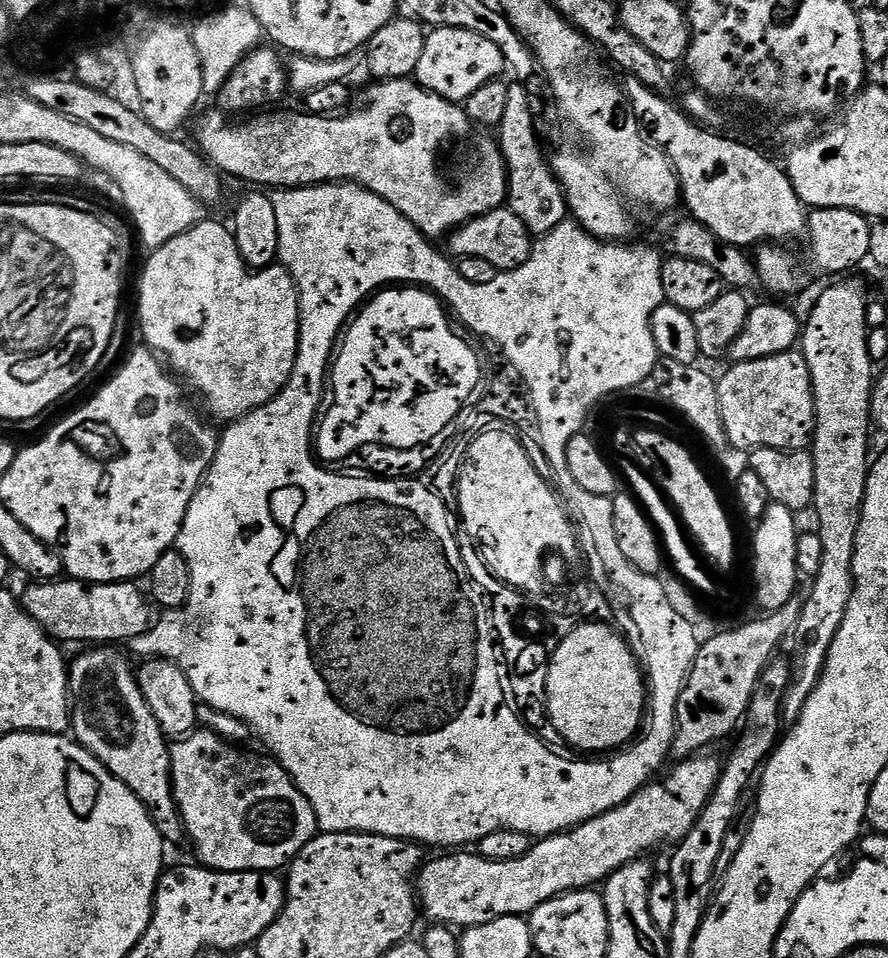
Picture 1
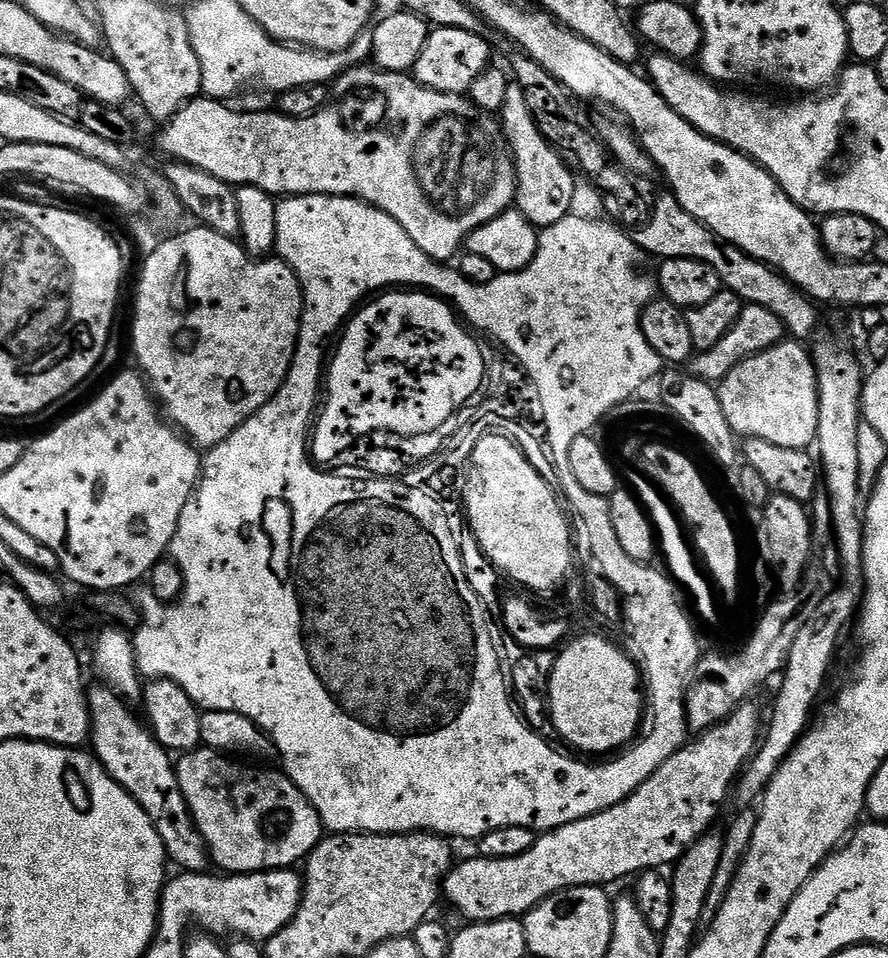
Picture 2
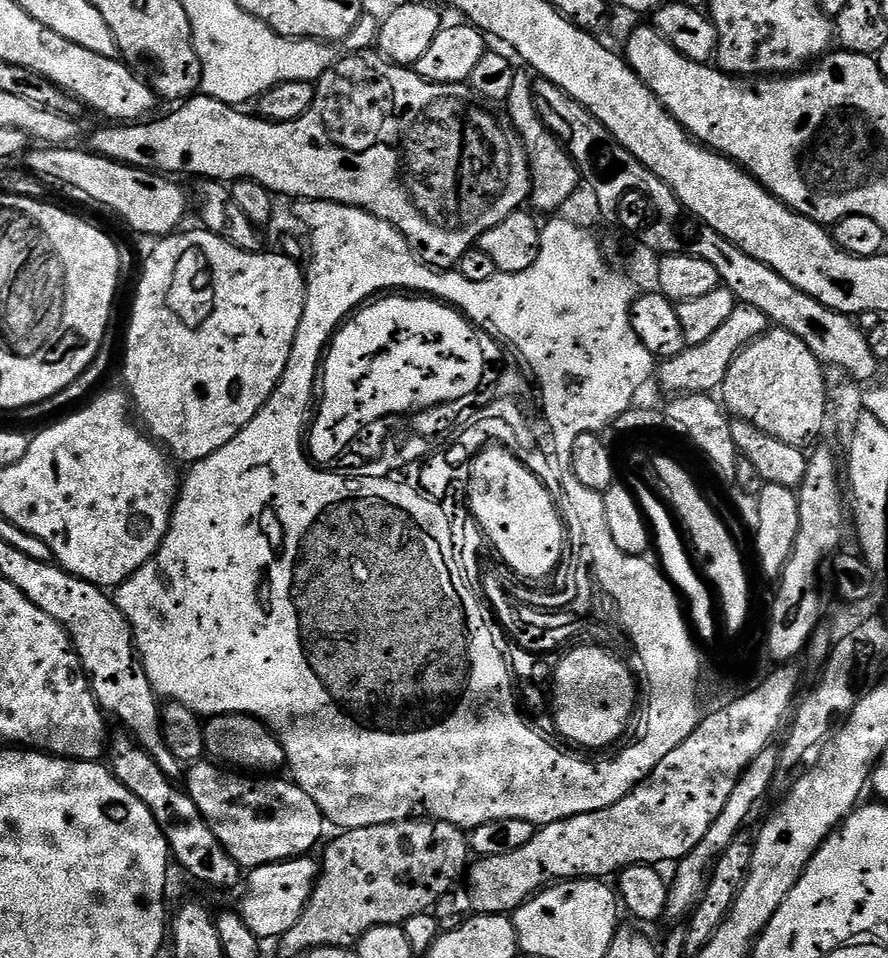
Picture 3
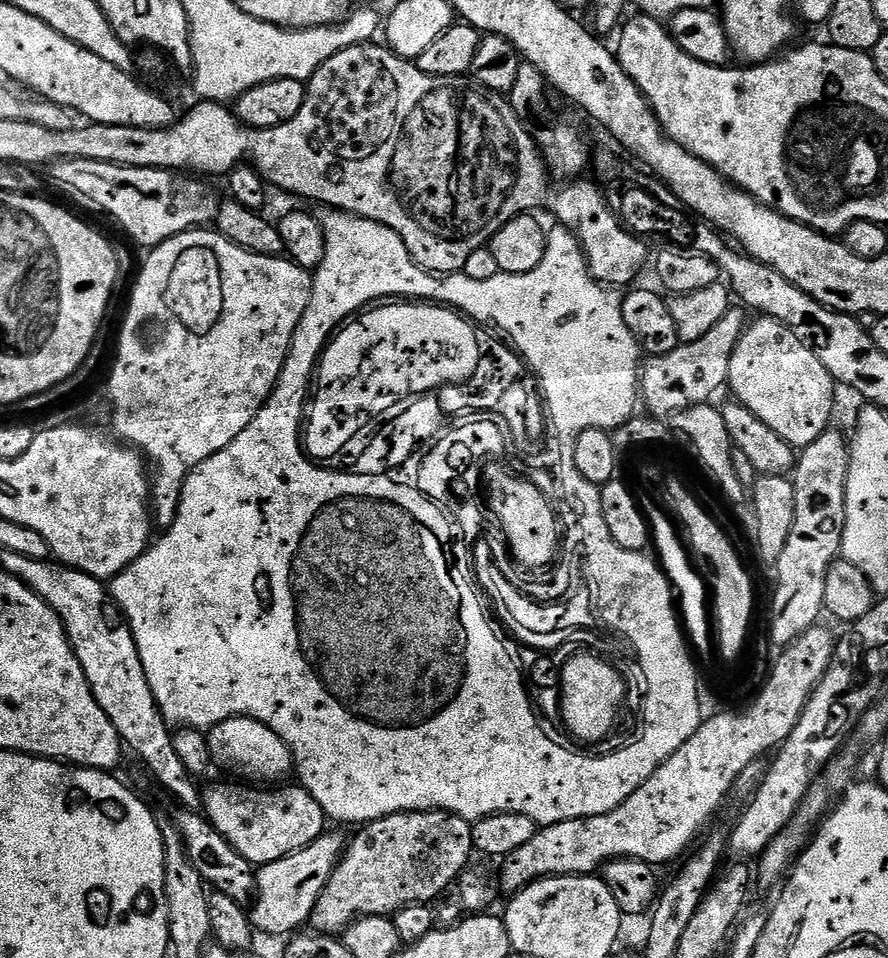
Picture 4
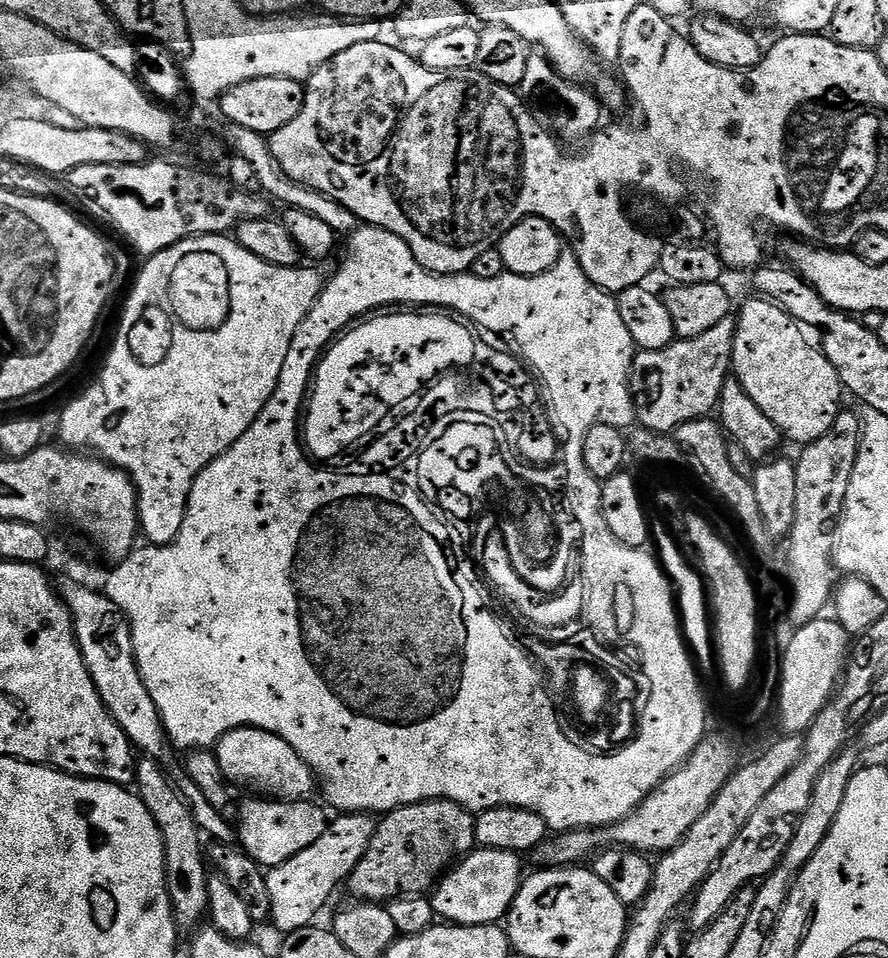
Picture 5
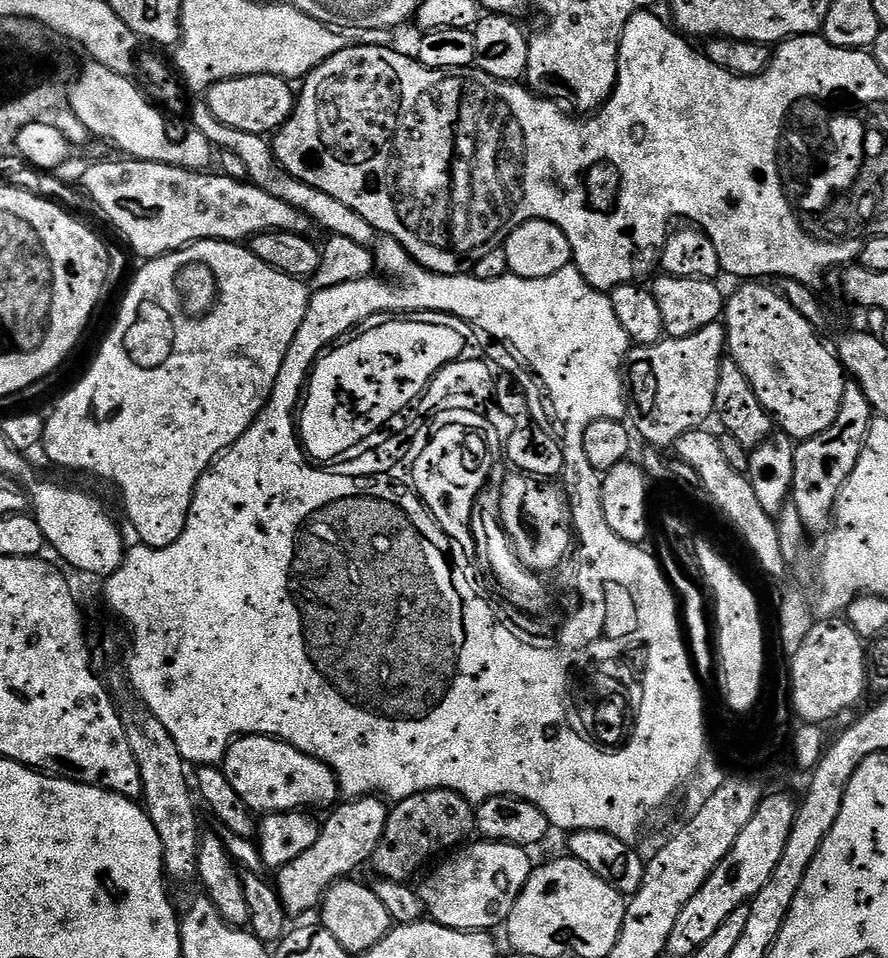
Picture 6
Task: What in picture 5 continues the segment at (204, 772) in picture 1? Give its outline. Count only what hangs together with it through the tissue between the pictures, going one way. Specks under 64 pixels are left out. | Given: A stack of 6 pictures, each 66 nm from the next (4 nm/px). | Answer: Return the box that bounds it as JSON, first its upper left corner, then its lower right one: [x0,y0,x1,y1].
[234,798,330,870]

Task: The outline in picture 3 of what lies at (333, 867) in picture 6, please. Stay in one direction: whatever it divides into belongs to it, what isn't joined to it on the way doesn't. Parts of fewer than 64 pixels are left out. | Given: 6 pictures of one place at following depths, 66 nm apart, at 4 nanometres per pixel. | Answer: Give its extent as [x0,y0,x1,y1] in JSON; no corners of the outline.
[238,858,320,942]

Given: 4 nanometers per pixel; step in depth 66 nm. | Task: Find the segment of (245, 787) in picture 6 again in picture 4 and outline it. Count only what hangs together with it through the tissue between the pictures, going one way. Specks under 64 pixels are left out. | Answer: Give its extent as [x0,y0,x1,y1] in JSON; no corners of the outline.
[207,716,294,786]

